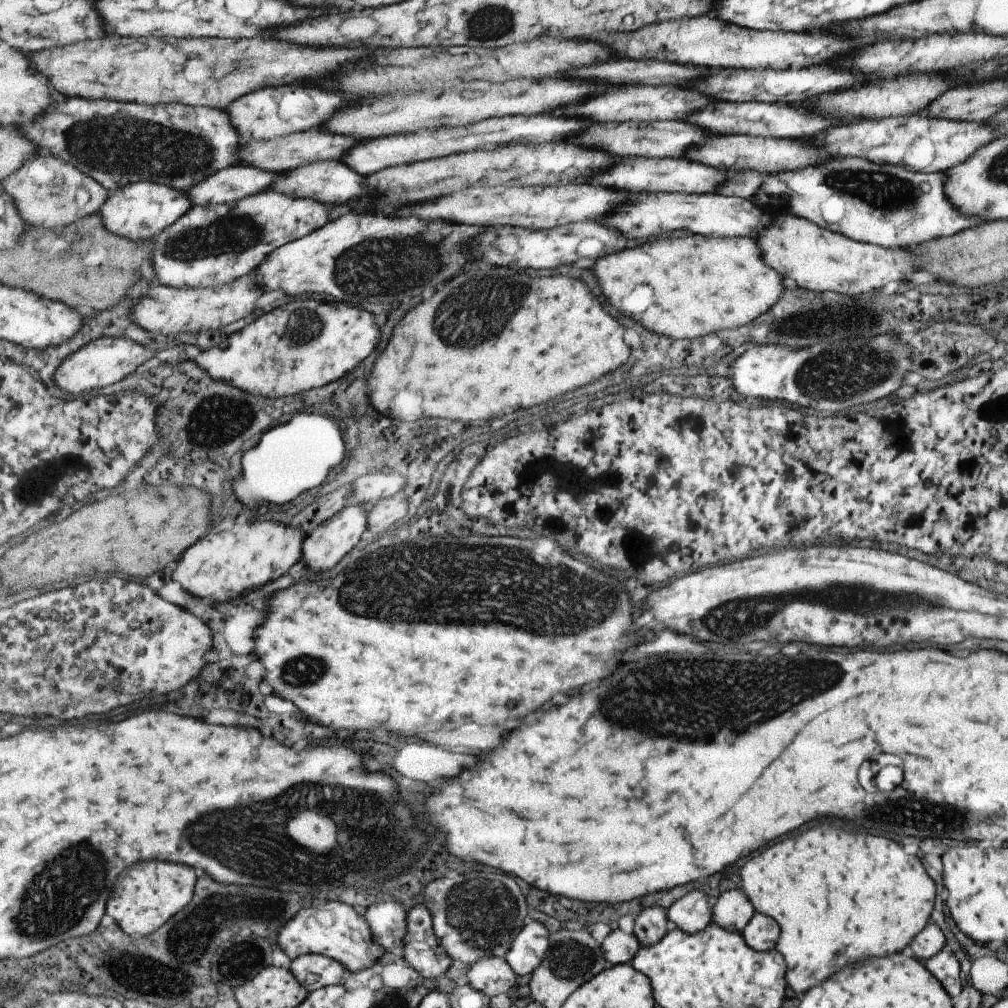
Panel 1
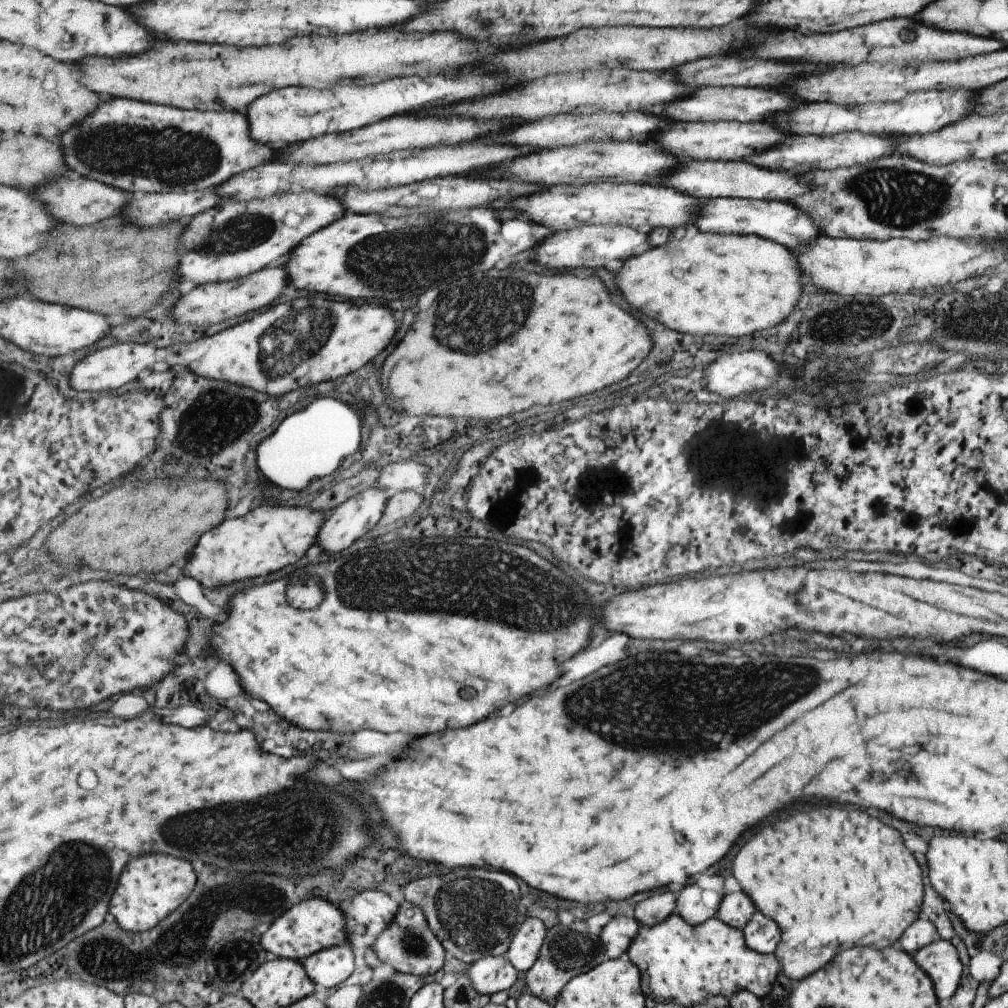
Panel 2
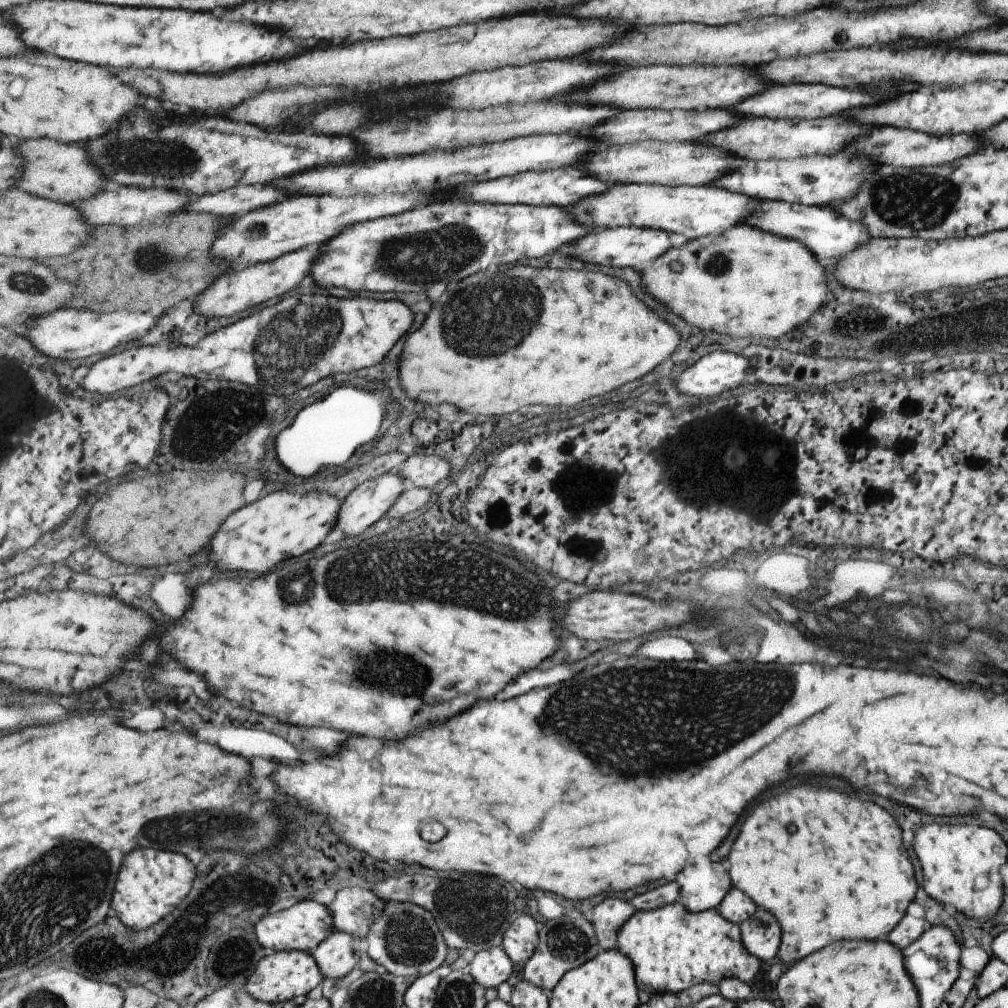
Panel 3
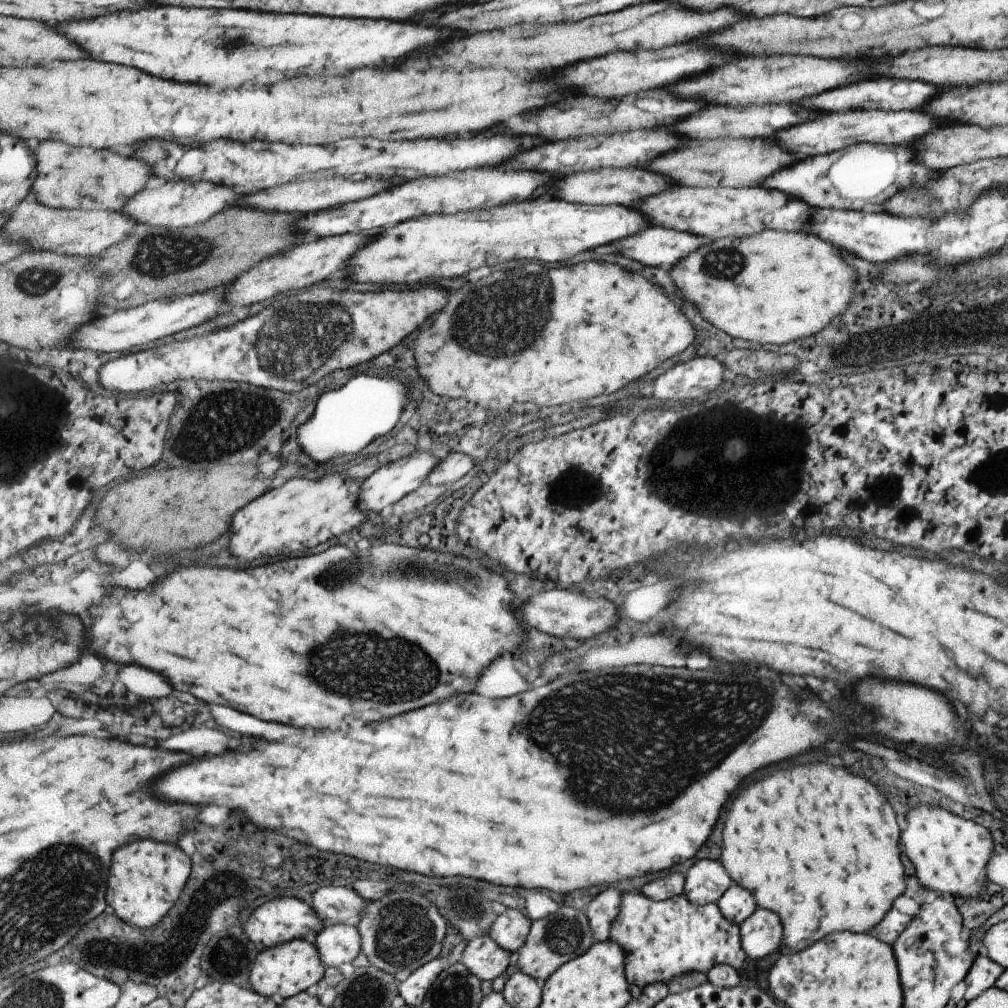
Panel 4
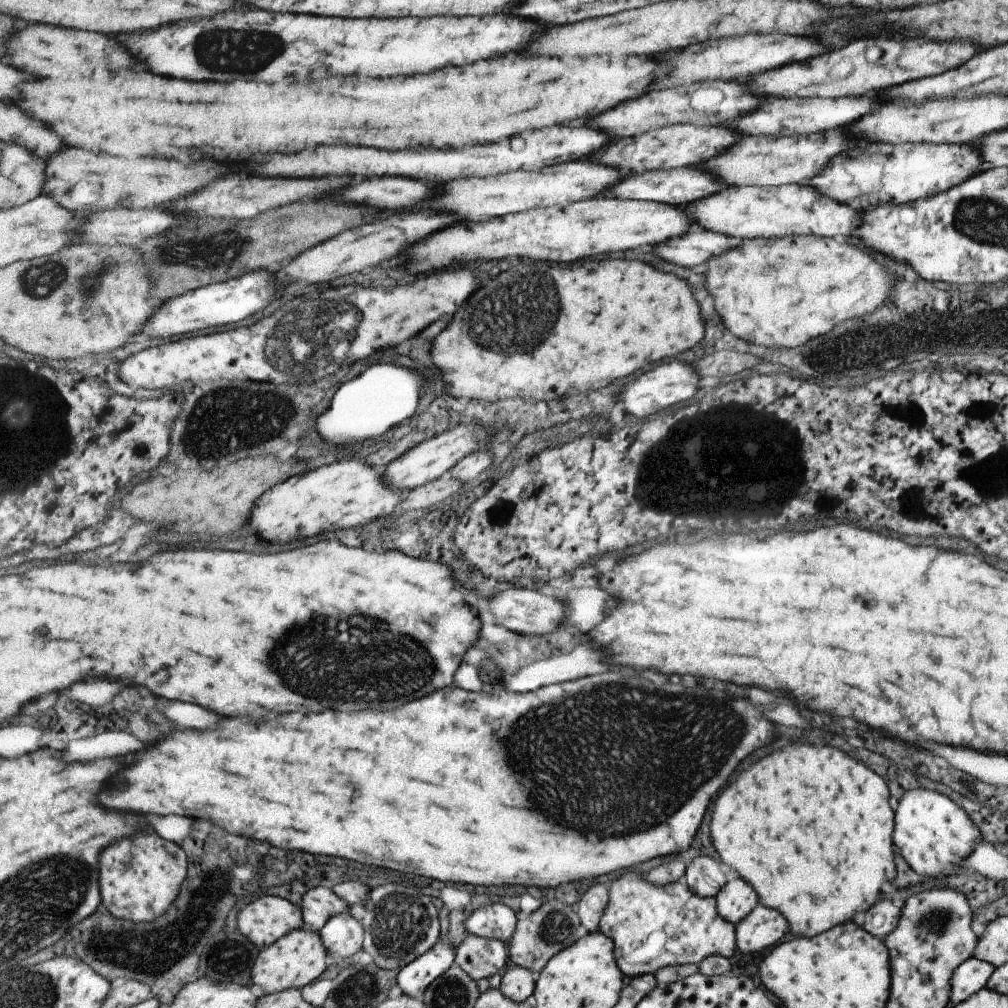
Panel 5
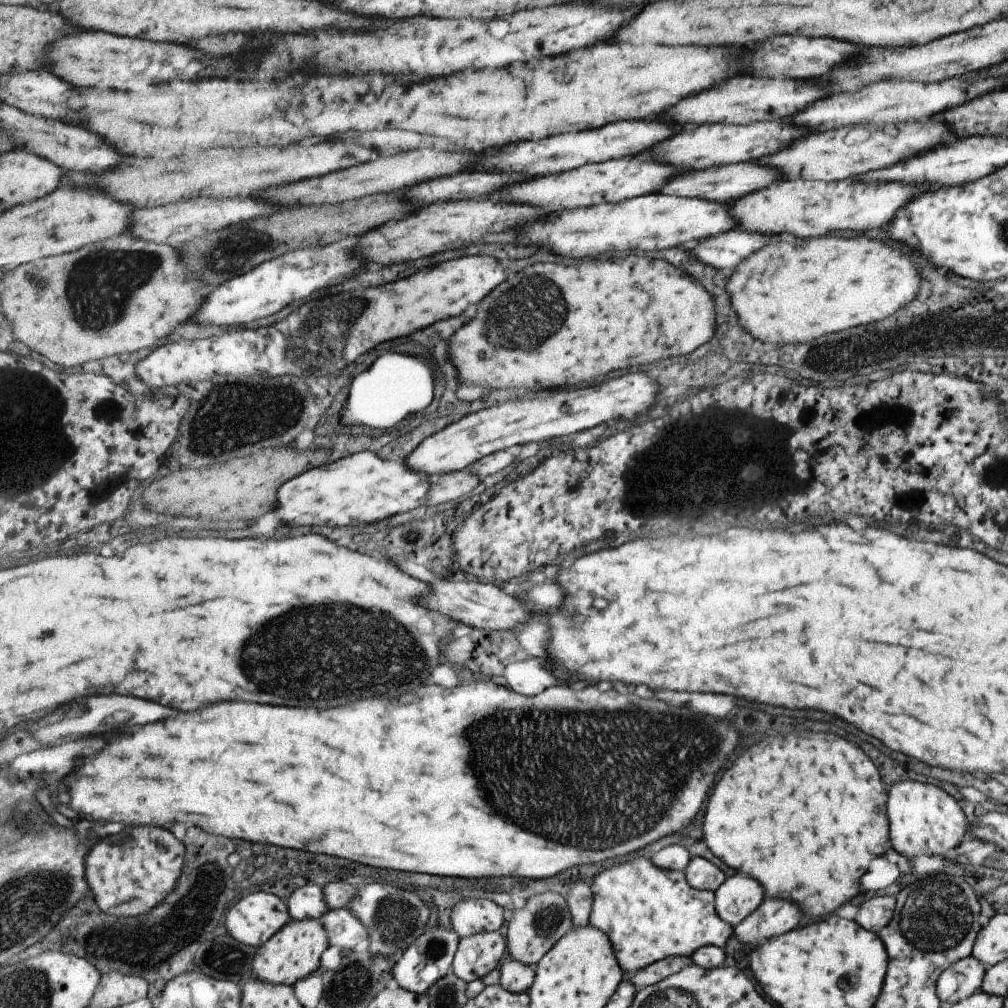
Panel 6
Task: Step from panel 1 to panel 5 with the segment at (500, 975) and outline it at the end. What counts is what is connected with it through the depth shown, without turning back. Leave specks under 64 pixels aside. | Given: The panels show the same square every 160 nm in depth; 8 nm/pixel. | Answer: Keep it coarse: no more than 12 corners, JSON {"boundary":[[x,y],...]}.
{"boundary":[[470,933],[456,963],[473,980],[511,964],[509,944]]}

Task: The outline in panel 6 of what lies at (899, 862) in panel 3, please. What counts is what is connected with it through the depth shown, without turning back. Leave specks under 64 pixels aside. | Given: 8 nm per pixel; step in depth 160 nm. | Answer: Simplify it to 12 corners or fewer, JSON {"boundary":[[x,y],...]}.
{"boundary":[[833,734],[763,738],[713,788],[707,848],[821,918],[889,844]]}

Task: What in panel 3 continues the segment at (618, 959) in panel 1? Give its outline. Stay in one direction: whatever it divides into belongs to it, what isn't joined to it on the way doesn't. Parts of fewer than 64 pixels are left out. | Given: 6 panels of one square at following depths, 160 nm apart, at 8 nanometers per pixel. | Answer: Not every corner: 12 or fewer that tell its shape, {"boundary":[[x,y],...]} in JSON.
{"boundary":[[609,898],[595,908],[592,924],[601,948],[618,948],[620,932],[636,911]]}

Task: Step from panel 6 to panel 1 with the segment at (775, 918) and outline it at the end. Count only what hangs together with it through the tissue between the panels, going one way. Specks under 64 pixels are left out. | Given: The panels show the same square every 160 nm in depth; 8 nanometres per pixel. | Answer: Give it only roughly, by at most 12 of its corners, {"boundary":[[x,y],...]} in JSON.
{"boundary":[[755,911],[740,933],[749,948],[770,951],[777,924]]}

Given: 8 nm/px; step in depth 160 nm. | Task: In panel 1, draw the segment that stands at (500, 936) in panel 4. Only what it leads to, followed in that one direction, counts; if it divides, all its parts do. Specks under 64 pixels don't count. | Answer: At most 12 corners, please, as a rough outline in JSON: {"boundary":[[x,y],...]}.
{"boundary":[[543,922],[523,927],[505,957],[532,975],[552,942]]}

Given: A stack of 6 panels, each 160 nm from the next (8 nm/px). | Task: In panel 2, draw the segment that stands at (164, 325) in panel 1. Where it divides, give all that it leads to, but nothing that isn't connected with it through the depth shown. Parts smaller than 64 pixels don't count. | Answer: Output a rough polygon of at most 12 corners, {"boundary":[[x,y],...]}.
{"boundary":[[280,262],[240,279],[199,285],[171,316],[219,324],[267,308],[289,287]]}

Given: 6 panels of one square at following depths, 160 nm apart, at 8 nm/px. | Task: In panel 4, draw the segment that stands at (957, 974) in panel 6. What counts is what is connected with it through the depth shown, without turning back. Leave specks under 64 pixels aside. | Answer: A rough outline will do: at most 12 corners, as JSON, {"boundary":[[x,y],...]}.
{"boundary":[[985,954],[973,960],[961,984],[961,997],[977,998],[1004,971]]}

